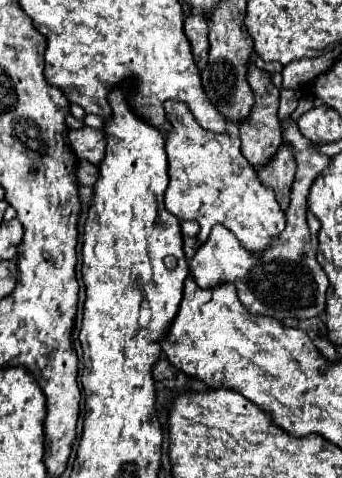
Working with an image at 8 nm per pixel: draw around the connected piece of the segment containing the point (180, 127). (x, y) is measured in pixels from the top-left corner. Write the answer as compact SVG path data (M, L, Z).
M174 102L170 122L174 130L166 138L170 176L164 196L166 208L180 220L194 220L200 224L200 244L208 240L212 226L220 224L234 232L248 252L264 252L286 228L286 214L276 202L272 188L260 184L254 166L242 156L240 138L200 128L184 102Z

